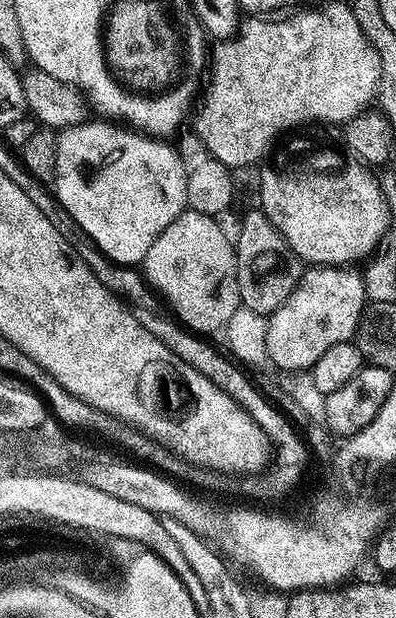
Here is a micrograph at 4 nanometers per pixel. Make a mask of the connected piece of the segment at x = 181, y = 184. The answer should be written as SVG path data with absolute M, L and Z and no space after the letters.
M86 120L57 135L57 160L51 186L57 201L72 215L78 228L111 262L125 268L141 264L156 238L187 207L187 172L182 151L157 136L114 124Z

